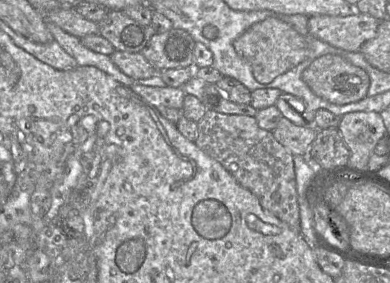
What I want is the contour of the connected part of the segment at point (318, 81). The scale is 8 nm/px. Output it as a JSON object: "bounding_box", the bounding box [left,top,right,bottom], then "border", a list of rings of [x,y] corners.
{"bounding_box":[301,54,370,105],"border":[[[334,54],[313,60],[302,72],[301,79],[315,95],[336,105],[362,100],[370,86],[365,70]]]}

